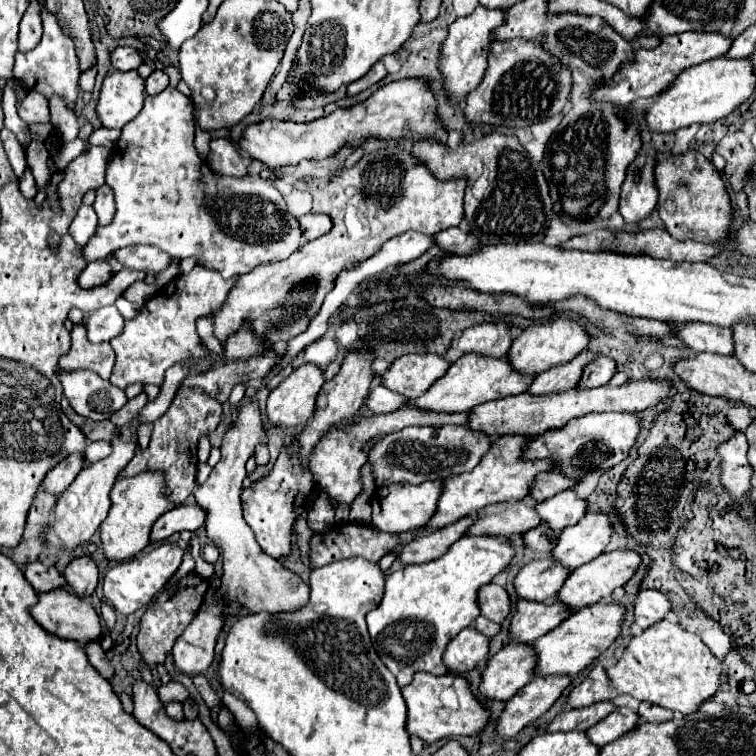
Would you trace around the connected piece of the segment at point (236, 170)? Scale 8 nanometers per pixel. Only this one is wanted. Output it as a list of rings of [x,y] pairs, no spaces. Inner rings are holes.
[[[212,138],[210,154],[208,154],[206,162],[208,162],[210,170],[216,174],[244,176],[248,164],[250,164],[250,158],[240,156],[240,152],[234,148],[234,144],[228,138]]]

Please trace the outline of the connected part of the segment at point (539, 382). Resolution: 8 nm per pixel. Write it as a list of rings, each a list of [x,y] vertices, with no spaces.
[[[586,350],[580,352],[570,364],[562,364],[550,372],[542,372],[542,376],[536,376],[526,392],[534,394],[534,396],[544,396],[550,392],[564,392],[564,390],[574,388],[574,384],[578,382],[578,376],[582,374],[582,368],[592,358],[594,356],[590,352],[586,352]]]

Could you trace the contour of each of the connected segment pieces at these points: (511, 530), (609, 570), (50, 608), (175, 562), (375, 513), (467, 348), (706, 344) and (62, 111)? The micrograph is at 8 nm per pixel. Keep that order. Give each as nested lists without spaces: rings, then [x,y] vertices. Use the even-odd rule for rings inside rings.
[[[530,502],[492,504],[478,510],[474,516],[476,518],[464,536],[510,538],[512,534],[522,534],[540,524]]]
[[[614,550],[608,554],[600,554],[598,558],[582,564],[582,568],[576,568],[574,572],[570,572],[570,576],[564,580],[562,588],[558,590],[558,600],[562,604],[570,606],[572,610],[592,606],[592,604],[608,598],[616,588],[624,586],[636,572],[638,564],[640,564],[640,556],[632,550]]]
[[[64,588],[42,592],[38,602],[30,608],[30,614],[50,634],[56,634],[56,636],[66,638],[66,640],[76,640],[80,644],[86,644],[86,640],[98,640],[98,636],[102,632],[100,618],[94,612],[92,604],[86,598],[80,598],[80,596],[76,596]]]
[[[164,542],[162,546],[154,548],[152,552],[146,552],[146,554],[142,552],[138,556],[134,556],[132,560],[112,566],[104,576],[104,584],[102,584],[104,598],[108,600],[108,604],[112,608],[116,608],[124,616],[144,608],[146,604],[150,604],[154,594],[170,580],[170,576],[178,570],[178,566],[182,564],[182,556],[184,556],[182,548],[178,548],[174,542]]]
[[[434,480],[434,482],[418,484],[418,486],[412,486],[412,484],[392,484],[392,486],[378,488],[376,494],[372,496],[372,522],[382,532],[394,532],[394,534],[420,528],[434,514],[440,490],[442,490],[442,480]]]
[[[478,324],[472,328],[462,330],[450,344],[450,350],[458,350],[462,354],[478,354],[488,358],[502,358],[510,348],[512,336],[508,326],[498,324]]]
[[[686,324],[686,328],[676,328],[676,334],[686,346],[698,352],[734,356],[734,338],[730,328],[714,328],[710,324]]]
[[[52,98],[50,100],[50,108],[52,108],[52,118],[50,122],[54,124],[54,128],[60,132],[62,140],[64,142],[70,142],[70,140],[76,140],[78,134],[80,134],[80,128],[82,128],[82,120],[66,108],[66,104],[62,104],[60,98]]]

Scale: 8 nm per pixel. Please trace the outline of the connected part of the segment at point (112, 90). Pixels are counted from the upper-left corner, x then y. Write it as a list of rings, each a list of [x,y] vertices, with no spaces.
[[[114,70],[104,78],[96,104],[98,118],[106,128],[124,128],[138,116],[144,102],[144,80],[136,70]]]

